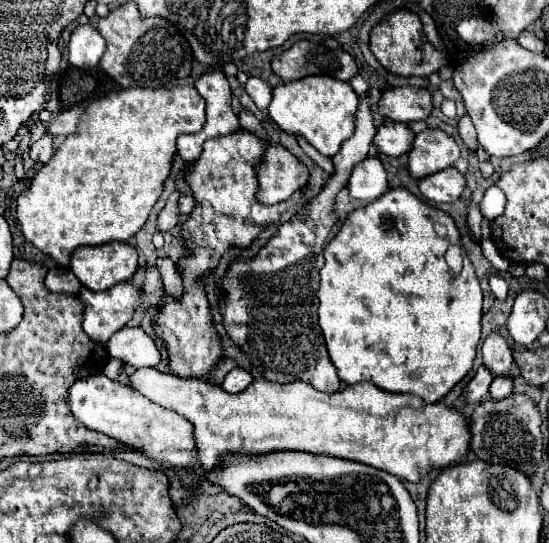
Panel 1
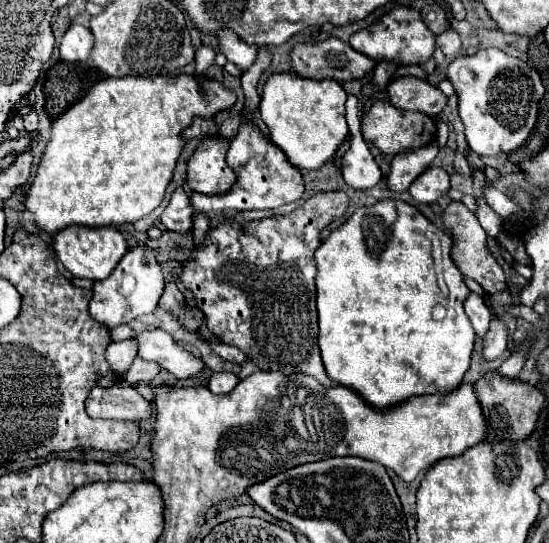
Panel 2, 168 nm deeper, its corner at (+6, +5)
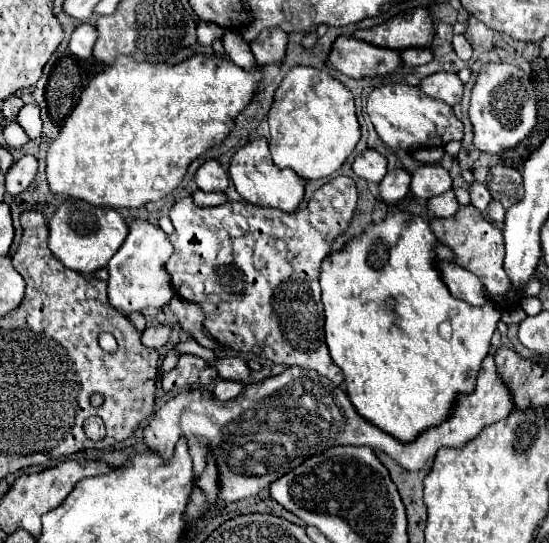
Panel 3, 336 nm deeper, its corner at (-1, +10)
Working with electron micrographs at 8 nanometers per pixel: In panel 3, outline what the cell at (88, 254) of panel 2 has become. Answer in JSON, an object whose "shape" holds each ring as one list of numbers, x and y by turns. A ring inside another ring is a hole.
{"shape":[[71,197,57,207,47,225,49,225,47,243,51,253,55,253,55,257,65,267,71,267,73,271,79,273,95,273,97,269,105,267,127,237,127,223,115,209,95,207]]}

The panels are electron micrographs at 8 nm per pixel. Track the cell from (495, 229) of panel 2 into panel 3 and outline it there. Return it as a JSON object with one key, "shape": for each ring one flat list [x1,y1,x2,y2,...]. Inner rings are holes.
{"shape":[[473,179,471,187,469,187,469,193,471,193,471,205,475,205,479,211,487,211,487,205,491,201,491,193,487,191,487,187]]}

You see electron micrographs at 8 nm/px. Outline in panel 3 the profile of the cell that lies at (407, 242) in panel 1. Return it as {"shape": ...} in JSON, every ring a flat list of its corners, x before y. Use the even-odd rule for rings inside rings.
{"shape":[[397,211,397,213,389,213,383,219,383,223,371,225,361,237,355,237,353,241,349,241,343,251,327,257,323,261,323,265,321,265,321,291,323,291,323,305,325,305,325,341,327,341,329,353,333,357,333,363,337,367,341,367,341,371,345,375,347,395,349,395,351,403,355,405,355,409,357,409,357,413,361,417,365,417,375,427,383,429,385,433,389,433,391,437,395,437,401,443,411,443,411,441,415,441,415,437,419,437,419,433,447,421,449,415,451,415,451,409,457,403,457,399,461,395,473,393,475,377,477,377,477,373,481,369,481,361,489,353,491,335,497,329,497,321,501,319,499,311,495,307,473,307,473,305,469,305,469,303,465,303,461,299,451,297,451,293,447,293,443,281,439,281,439,273,435,273,435,269,431,269,431,261,435,261,435,251,433,251,435,243,437,243,435,235,431,233,425,219,421,219,417,215,411,215,411,213]]}

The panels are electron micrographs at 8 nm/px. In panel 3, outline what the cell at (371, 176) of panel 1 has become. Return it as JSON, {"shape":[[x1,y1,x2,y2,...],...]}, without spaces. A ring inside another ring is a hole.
{"shape":[[367,149,359,157,355,157,353,171,355,171,355,175,359,175,367,181,379,183,387,173,387,159,381,153,377,153,373,149]]}

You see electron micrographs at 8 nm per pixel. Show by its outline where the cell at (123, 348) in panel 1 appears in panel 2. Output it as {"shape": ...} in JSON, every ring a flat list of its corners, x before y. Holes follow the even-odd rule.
{"shape":[[152,330,152,332,138,332,132,336,138,344,138,356,142,360,158,362,162,368,172,372,178,378,194,376,204,368,204,362,194,358,190,352,186,352,182,346,178,346,172,336,164,330]]}

